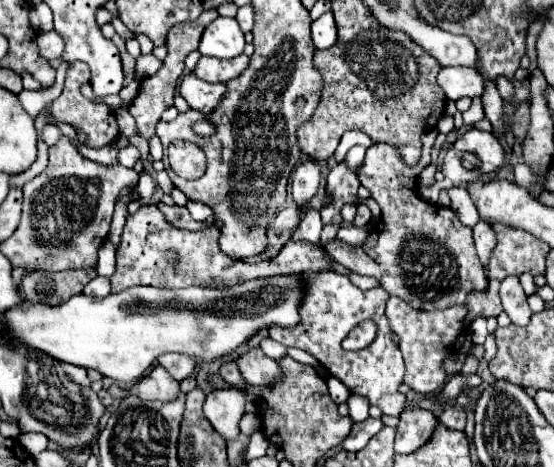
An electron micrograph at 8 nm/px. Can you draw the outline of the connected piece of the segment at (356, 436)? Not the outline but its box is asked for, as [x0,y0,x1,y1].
[342,417,382,451]

